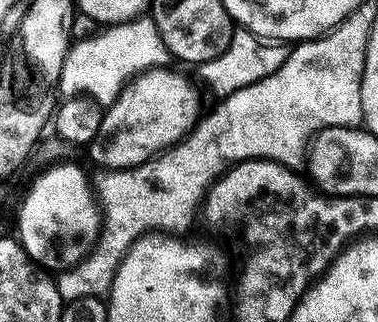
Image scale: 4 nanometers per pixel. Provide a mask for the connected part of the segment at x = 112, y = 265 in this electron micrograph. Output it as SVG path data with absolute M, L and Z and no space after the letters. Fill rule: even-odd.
M305 51L305 55L297 59L297 63L287 57L287 61L270 76L224 96L219 102L221 104L210 115L209 112L202 114L192 131L172 147L138 166L104 172L105 175L100 177L99 185L97 184L98 206L102 213L101 234L97 236L97 244L92 251L80 263L56 276L62 300L88 295L104 296L113 285L113 274L121 264L122 257L129 246L142 235L154 229L173 229L169 227L178 227L181 230L178 232L185 232L183 230L192 223L195 209L197 207L198 210L212 181L234 164L249 159L269 159L293 170L300 170L306 162L313 136L321 131L321 123L325 123L325 115L337 115L337 111L357 111L357 103L353 103L353 99L357 99L357 91L361 88L361 83L345 79L341 71L333 71L337 79L329 79L329 71L325 71L325 79L313 79L313 75L317 75L317 71L313 71L313 63L317 63L317 59L313 59L309 51ZM297 71L309 71L309 79L305 79L305 75L297 75Z

